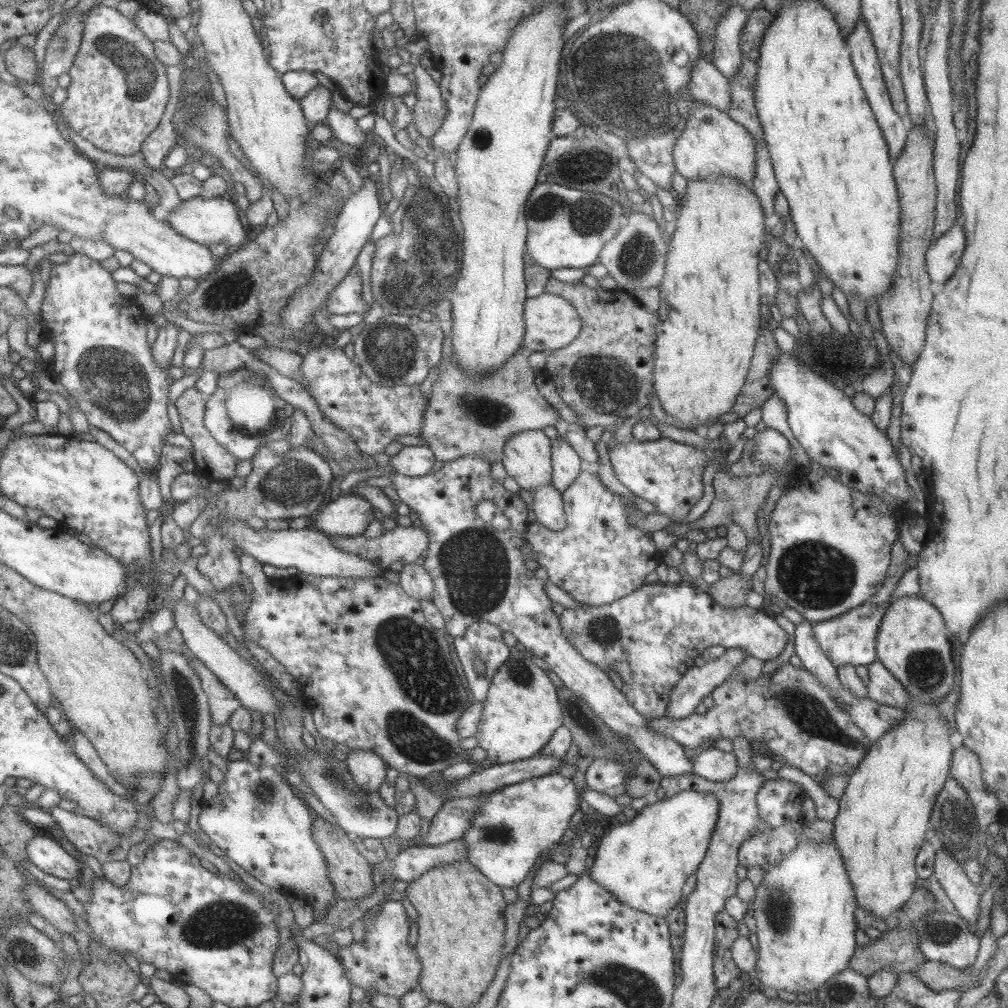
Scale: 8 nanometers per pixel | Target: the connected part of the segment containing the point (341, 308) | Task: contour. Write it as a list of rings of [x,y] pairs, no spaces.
[[[354,266],[334,291],[330,292],[327,308],[332,314],[364,314],[368,310],[363,296],[363,276]]]

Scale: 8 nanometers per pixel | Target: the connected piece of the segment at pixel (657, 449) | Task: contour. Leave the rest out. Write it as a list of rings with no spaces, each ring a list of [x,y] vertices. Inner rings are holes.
[[[659,437],[639,442],[612,442],[609,449],[610,463],[614,477],[631,494],[651,502],[657,514],[663,514],[673,523],[687,518],[691,506],[702,496],[701,473],[706,466],[707,450]]]

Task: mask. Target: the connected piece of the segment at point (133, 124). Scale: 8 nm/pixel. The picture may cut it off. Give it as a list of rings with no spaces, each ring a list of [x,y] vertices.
[[[102,4],[89,10],[81,48],[68,72],[72,80],[67,88],[69,98],[56,107],[72,131],[100,150],[122,158],[142,153],[143,142],[160,126],[171,98],[167,65],[159,60],[154,43],[133,19],[119,10]]]

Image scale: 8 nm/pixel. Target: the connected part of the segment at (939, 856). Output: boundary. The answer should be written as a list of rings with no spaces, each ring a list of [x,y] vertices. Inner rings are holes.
[[[943,849],[934,851],[932,875],[943,888],[959,916],[968,922],[970,933],[976,935],[975,924],[979,914],[979,895],[982,894],[984,888],[979,884],[971,883],[965,875],[964,869]]]

